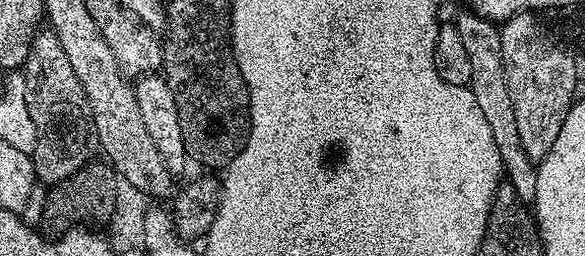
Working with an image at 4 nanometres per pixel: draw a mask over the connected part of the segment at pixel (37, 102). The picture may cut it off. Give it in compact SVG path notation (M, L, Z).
M43 29L36 34L21 70L25 77L25 105L29 105L29 117L33 117L35 126L35 147L29 152L35 166L35 177L40 184L54 185L65 181L65 177L77 173L77 169L96 158L99 138L93 113L85 89L81 89L81 81L77 81L77 73L73 73L73 65L69 65L69 57L65 57L65 49L61 49L61 41L54 31Z

